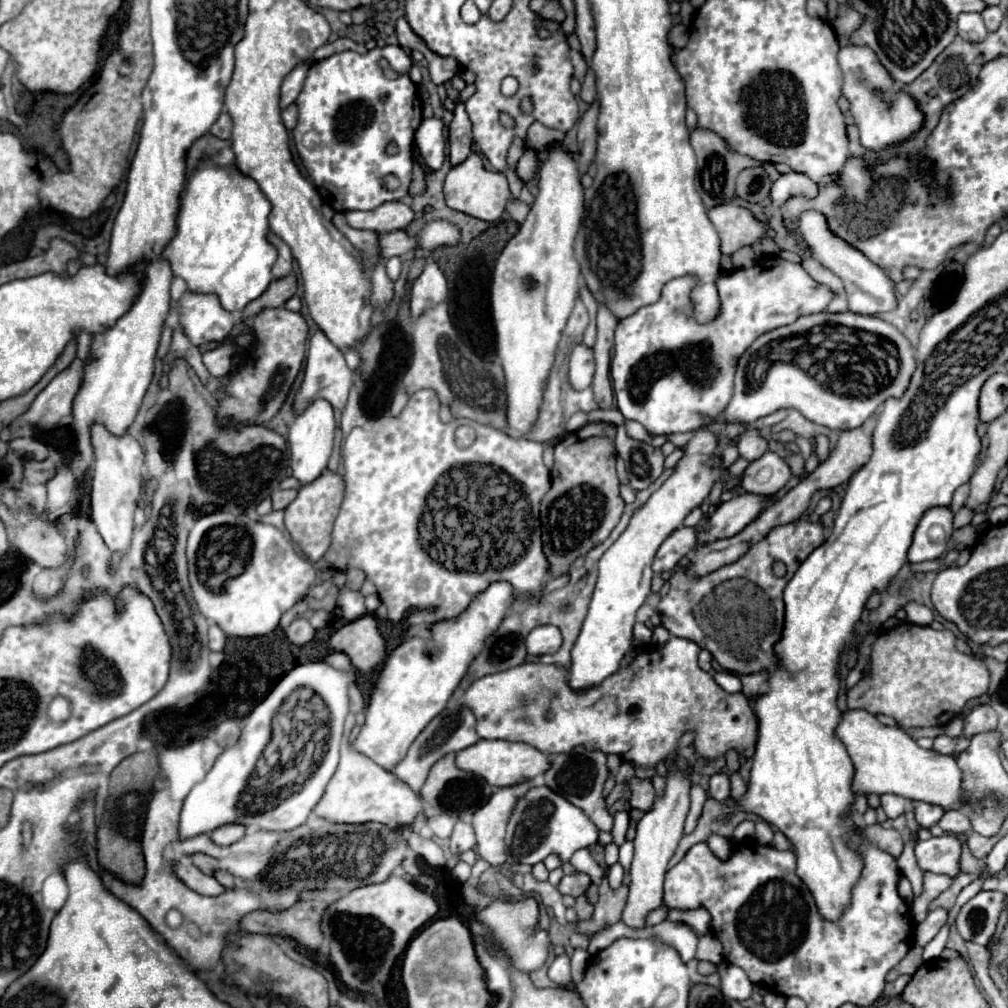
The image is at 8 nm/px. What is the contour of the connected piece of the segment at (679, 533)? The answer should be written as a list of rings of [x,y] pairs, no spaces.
[[[700,522],[692,528],[680,526],[662,542],[662,546],[656,552],[654,566],[652,566],[656,574],[672,570],[688,552],[692,552],[700,546],[698,544],[698,528],[706,528],[706,524]]]

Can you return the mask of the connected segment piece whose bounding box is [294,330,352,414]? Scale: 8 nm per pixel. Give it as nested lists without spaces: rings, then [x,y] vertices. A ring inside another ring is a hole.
[[[316,330],[308,338],[308,354],[306,354],[304,382],[302,382],[300,394],[296,396],[296,402],[294,402],[296,414],[300,414],[316,398],[326,398],[336,410],[342,410],[346,406],[350,386],[352,386],[352,370],[348,368],[348,364],[344,360],[344,354],[326,338],[326,334],[322,330]]]

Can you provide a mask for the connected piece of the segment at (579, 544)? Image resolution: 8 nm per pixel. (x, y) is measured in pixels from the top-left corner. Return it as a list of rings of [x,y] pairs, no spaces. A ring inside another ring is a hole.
[[[588,423],[576,432],[566,434],[556,444],[556,462],[552,468],[552,488],[542,500],[542,540],[550,560],[550,574],[566,572],[572,562],[604,542],[624,512],[620,480],[616,474],[616,426],[612,423]]]

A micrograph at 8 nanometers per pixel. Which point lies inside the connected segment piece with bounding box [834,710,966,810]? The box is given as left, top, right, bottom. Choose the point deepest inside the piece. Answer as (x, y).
(886, 760)

